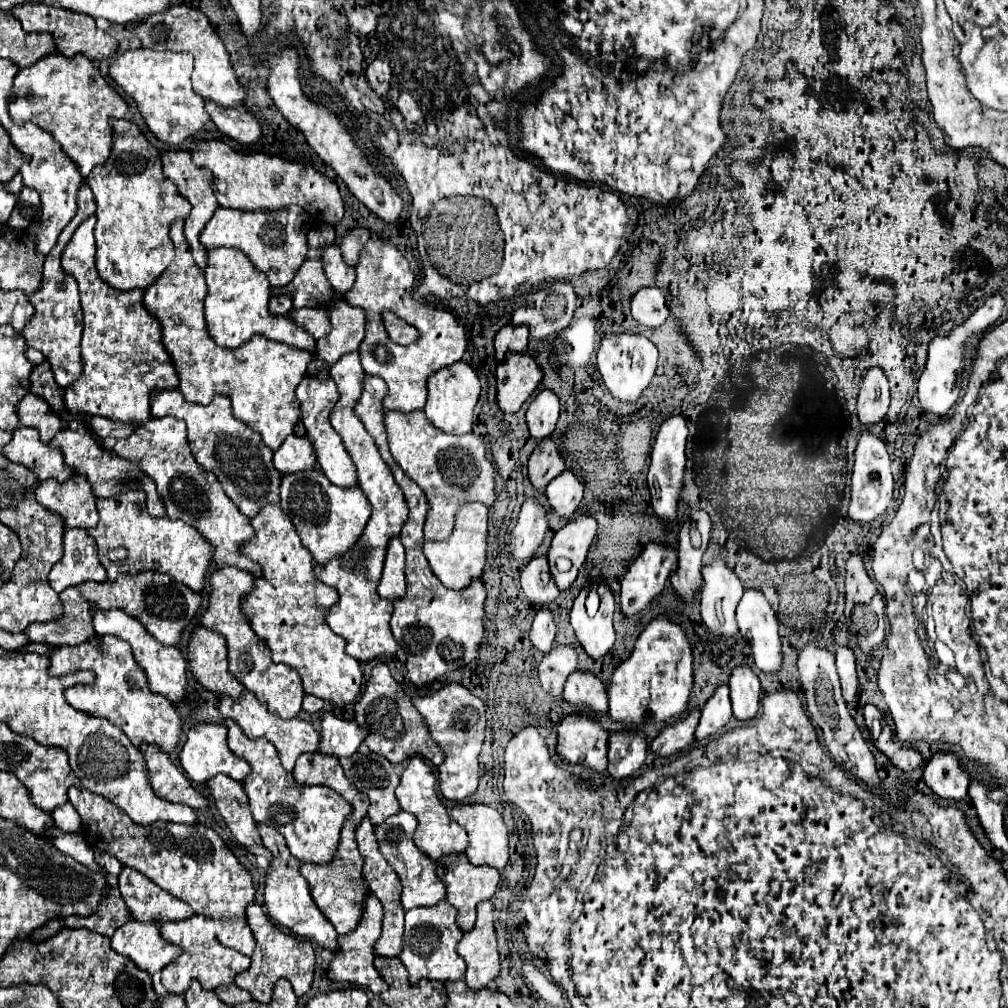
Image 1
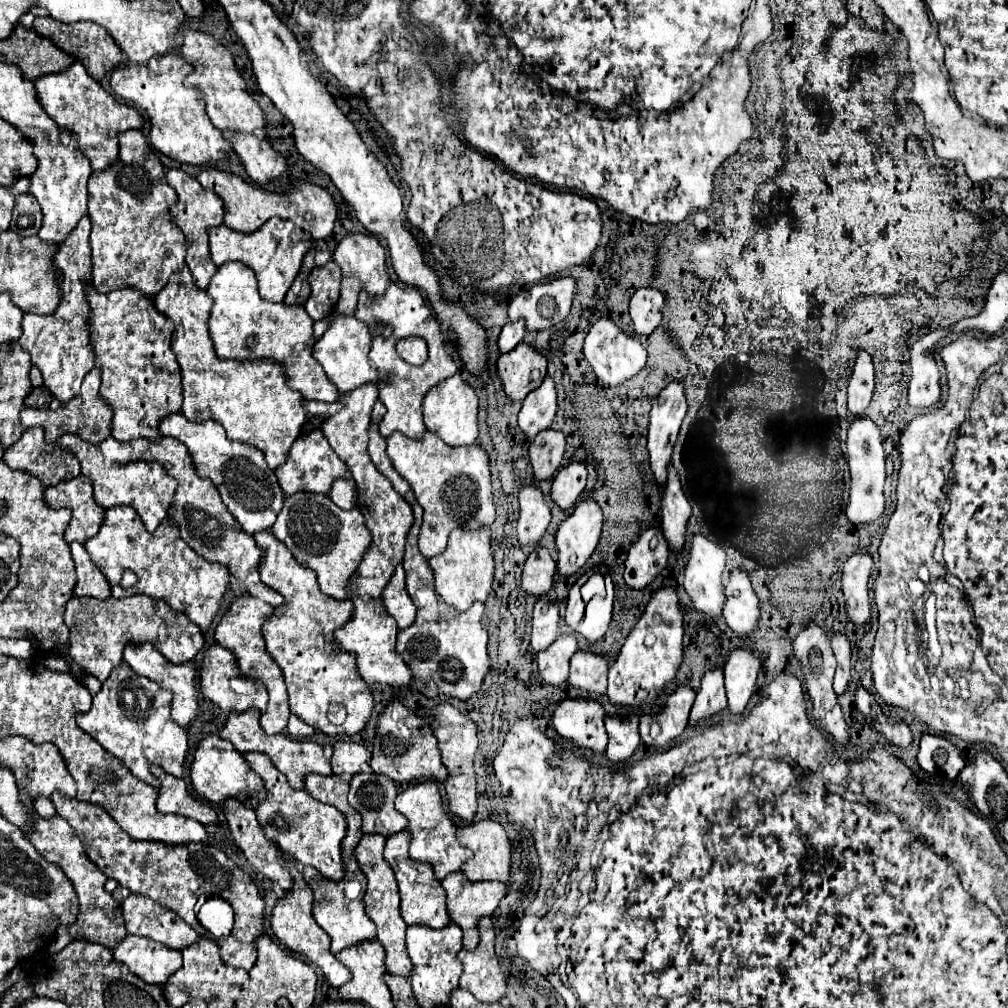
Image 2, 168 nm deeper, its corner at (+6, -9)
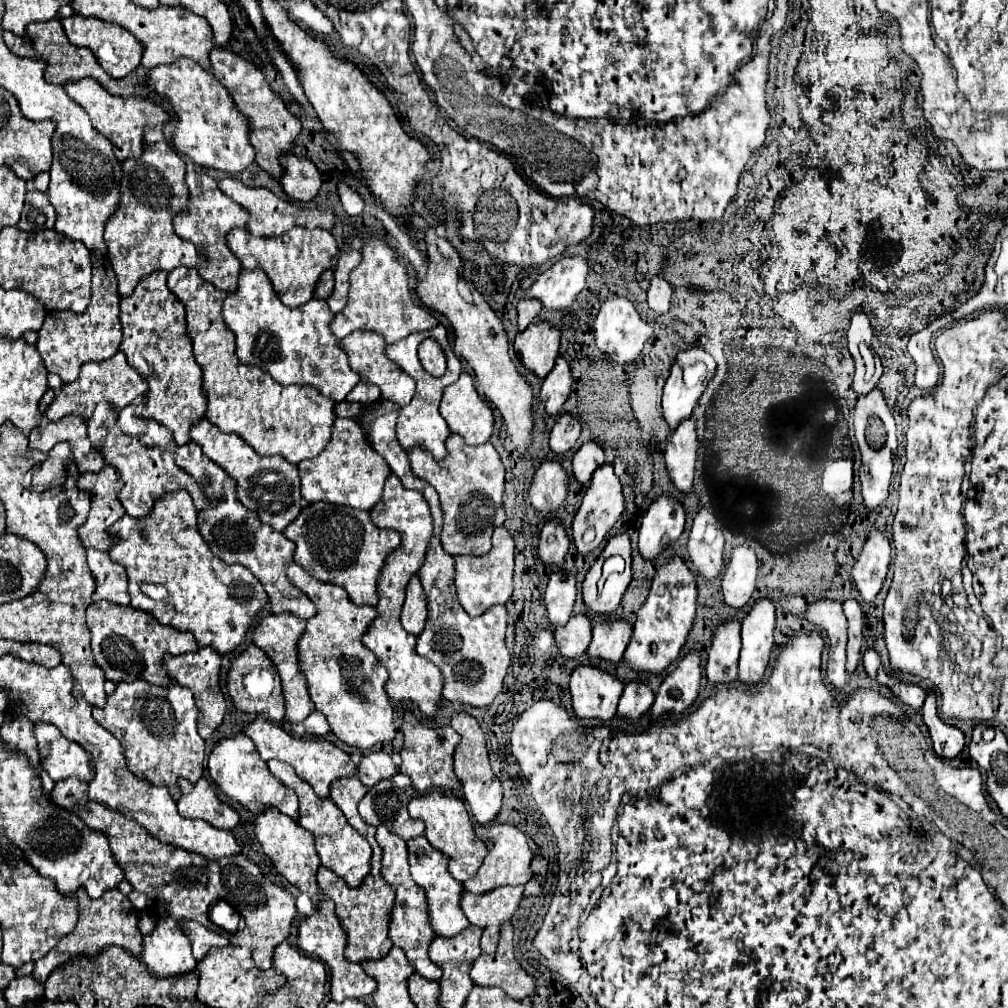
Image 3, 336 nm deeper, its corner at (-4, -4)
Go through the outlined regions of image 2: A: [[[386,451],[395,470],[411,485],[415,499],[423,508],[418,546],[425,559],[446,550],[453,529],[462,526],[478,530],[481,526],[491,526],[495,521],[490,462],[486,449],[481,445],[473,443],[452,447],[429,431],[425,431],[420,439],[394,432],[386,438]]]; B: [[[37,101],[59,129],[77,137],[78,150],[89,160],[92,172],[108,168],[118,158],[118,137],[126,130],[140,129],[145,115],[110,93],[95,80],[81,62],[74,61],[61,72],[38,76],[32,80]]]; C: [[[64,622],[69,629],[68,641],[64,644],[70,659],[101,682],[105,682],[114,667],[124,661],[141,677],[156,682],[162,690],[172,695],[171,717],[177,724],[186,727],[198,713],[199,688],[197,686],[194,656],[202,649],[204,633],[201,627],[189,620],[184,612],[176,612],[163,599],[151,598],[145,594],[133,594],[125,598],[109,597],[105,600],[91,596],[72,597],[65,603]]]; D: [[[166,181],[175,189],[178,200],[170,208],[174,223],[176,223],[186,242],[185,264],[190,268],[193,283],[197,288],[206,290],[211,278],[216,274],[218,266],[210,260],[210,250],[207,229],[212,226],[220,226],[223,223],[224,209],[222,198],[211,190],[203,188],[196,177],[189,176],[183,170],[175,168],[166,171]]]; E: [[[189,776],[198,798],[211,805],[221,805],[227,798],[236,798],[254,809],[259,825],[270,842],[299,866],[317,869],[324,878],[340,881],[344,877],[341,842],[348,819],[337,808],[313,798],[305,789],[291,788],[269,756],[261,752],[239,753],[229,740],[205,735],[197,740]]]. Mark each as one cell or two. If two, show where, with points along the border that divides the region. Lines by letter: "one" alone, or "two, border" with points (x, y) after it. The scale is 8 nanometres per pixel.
A: one
B: one
C: two, border (124, 660), (122, 650), (129, 642), (140, 643), (148, 641), (173, 663), (192, 661)
D: one
E: two, border (242, 753), (242, 757), (262, 781), (265, 791), (264, 797), (254, 809)

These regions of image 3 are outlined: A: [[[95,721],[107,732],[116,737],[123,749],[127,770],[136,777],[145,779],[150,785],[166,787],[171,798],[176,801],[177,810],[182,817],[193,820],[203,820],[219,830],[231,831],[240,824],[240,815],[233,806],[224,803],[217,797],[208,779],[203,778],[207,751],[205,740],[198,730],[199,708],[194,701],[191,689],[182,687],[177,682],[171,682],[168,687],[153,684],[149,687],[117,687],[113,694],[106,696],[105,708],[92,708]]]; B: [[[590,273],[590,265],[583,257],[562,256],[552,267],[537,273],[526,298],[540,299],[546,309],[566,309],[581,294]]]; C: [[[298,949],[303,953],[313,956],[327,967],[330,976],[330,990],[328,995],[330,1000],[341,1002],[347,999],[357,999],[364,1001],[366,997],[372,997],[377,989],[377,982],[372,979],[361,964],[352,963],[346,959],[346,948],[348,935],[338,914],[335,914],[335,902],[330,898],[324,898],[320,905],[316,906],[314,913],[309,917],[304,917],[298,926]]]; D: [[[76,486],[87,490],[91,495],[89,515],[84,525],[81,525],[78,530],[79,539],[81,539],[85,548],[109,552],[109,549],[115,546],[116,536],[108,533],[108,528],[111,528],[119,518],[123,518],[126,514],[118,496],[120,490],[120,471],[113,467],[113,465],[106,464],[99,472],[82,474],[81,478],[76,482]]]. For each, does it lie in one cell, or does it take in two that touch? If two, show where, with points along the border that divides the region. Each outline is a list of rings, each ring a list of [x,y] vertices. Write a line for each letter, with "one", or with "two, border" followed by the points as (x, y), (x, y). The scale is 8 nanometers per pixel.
A: two, border (202, 778), (192, 783), (182, 777), (177, 782), (181, 792), (178, 802)
B: one
C: one
D: one

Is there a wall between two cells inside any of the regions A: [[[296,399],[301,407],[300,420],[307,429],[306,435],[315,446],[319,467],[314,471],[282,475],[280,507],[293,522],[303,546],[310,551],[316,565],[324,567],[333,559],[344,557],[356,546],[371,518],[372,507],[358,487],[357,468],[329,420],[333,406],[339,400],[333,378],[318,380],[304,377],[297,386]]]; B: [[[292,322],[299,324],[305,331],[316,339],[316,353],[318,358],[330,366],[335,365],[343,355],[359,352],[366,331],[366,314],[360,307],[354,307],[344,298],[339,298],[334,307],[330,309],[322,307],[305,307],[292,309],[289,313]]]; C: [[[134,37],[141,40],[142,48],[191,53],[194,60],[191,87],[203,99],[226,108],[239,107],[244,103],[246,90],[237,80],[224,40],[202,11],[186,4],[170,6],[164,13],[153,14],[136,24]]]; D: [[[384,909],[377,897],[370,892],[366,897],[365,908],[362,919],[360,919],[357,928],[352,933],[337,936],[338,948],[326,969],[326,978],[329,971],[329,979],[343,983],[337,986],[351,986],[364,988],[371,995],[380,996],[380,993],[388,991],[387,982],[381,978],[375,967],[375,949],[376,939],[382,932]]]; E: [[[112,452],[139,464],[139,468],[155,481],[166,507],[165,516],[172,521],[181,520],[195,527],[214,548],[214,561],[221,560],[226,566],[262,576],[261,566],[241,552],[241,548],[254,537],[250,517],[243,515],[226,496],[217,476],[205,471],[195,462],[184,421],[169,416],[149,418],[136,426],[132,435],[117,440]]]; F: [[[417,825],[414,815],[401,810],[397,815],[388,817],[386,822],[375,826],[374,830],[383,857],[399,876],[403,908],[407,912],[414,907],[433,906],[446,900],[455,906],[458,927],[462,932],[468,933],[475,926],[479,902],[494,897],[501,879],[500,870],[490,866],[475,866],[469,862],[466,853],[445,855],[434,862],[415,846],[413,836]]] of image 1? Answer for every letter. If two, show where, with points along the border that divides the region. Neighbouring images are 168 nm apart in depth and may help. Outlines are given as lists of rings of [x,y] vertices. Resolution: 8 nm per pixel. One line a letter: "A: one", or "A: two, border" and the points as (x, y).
A: two, border (319, 466), (320, 470), (334, 484), (342, 487), (357, 486)
B: two, border (328, 309), (327, 316), (330, 322), (330, 329), (316, 340)
C: one
D: one
E: one
F: two, border (436, 862), (435, 871), (445, 886), (446, 899)

